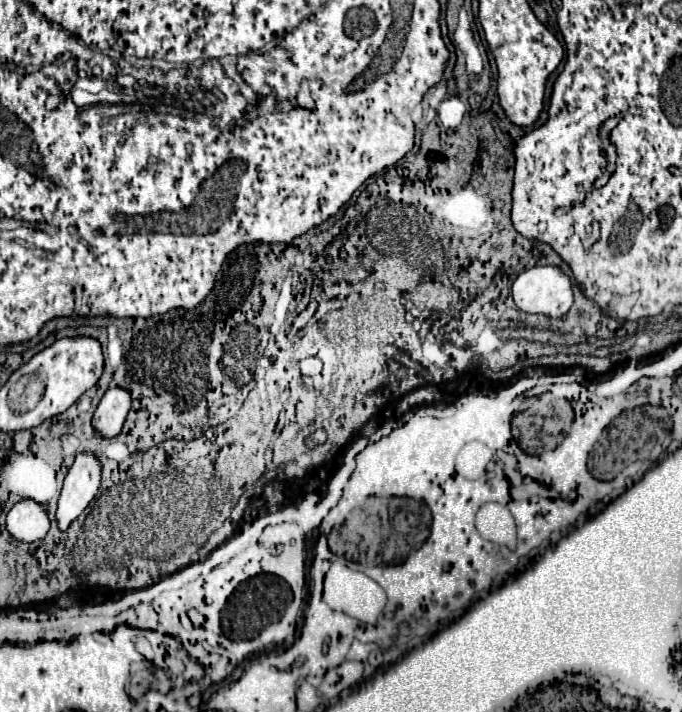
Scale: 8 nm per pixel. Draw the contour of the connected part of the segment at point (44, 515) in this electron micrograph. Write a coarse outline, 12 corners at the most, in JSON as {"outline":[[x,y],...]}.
{"outline":[[19,500],[7,530],[23,542],[41,540],[51,528],[47,506]]}

